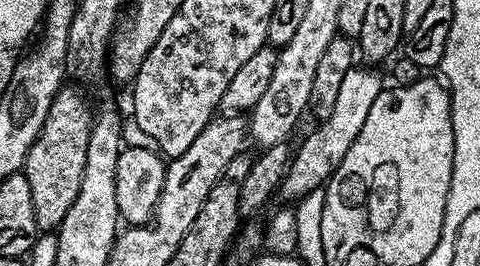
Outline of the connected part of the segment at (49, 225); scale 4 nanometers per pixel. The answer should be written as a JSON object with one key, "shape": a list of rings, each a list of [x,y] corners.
{"shape":[[[59,90],[52,100],[52,108],[48,108],[38,139],[28,152],[24,167],[28,188],[32,188],[32,212],[39,231],[57,231],[64,216],[68,216],[68,208],[72,208],[72,200],[76,200],[76,192],[80,192],[80,180],[84,176],[88,136],[93,123],[91,103],[89,106],[74,90]]]}

